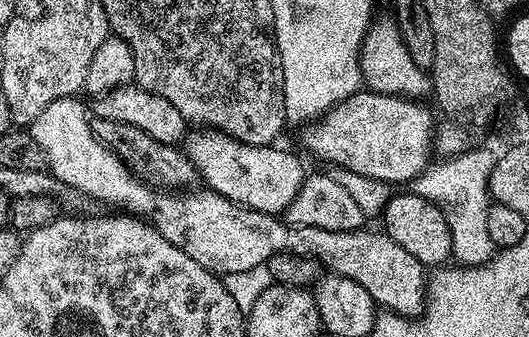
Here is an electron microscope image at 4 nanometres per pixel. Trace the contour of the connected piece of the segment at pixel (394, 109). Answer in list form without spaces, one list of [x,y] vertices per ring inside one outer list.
[[[361,91],[340,101],[307,129],[306,145],[318,160],[329,161],[329,166],[348,169],[354,175],[382,181],[389,187],[400,187],[403,181],[414,180],[427,167],[434,124],[424,103]]]

